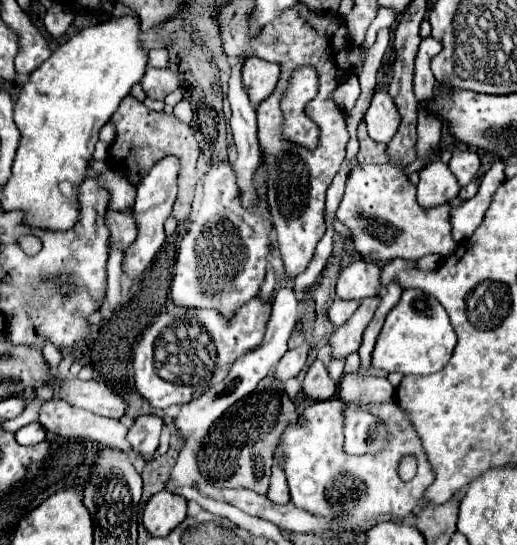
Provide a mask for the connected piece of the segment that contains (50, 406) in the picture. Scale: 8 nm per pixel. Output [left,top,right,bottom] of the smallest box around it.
[40,398,130,452]

